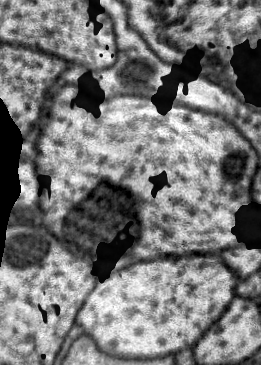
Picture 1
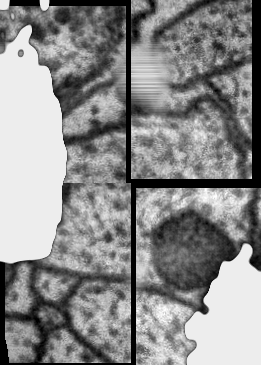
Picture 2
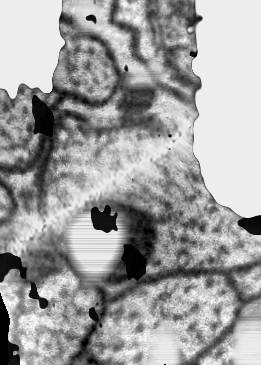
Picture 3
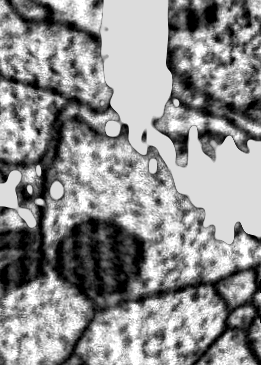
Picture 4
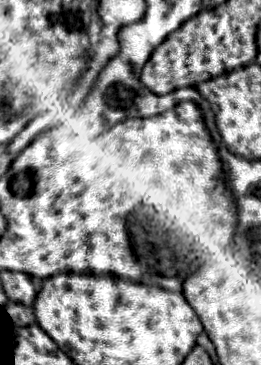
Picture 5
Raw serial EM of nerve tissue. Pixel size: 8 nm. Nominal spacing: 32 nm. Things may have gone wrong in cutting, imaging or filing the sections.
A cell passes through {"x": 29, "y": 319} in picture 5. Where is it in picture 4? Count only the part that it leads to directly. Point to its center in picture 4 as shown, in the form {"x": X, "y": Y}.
{"x": 242, "y": 318}

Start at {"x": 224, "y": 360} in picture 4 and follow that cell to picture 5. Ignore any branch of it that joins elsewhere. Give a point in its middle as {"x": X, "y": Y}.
{"x": 37, "y": 359}

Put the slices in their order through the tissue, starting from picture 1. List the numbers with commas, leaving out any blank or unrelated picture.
1, 2, 3, 4, 5

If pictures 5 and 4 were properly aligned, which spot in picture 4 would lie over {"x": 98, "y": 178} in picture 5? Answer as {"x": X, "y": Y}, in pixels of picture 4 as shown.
{"x": 168, "y": 200}

